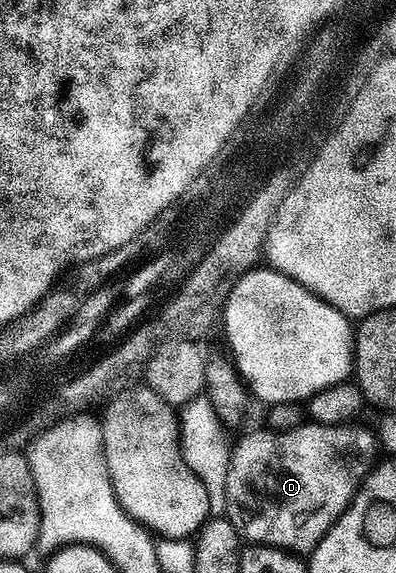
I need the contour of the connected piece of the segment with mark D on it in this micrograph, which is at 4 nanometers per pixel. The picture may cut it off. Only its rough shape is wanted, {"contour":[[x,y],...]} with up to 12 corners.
{"contour":[[263,427],[229,454],[247,542],[309,554],[374,468],[370,429]]}

